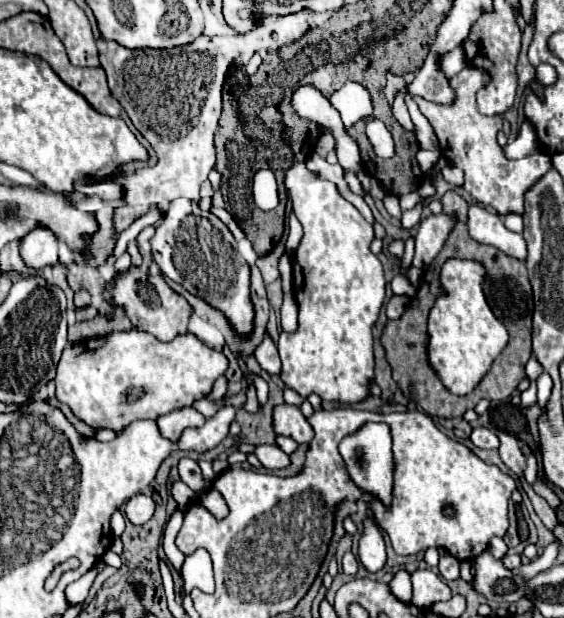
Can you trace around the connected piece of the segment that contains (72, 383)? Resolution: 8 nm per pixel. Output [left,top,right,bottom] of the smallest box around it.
[55,329,225,431]

